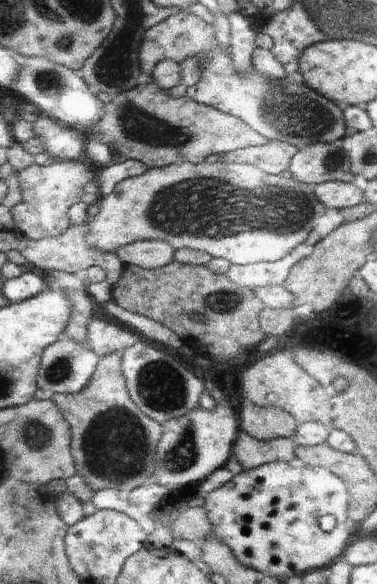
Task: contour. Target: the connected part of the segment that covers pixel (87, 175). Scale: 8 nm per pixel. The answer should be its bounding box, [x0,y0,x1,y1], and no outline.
[18,160,98,239]

